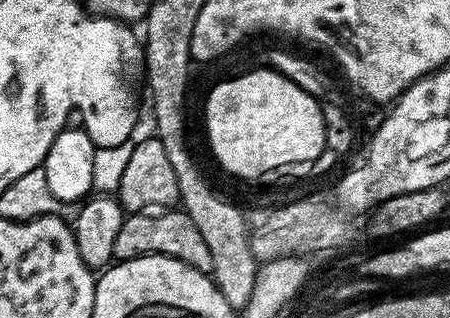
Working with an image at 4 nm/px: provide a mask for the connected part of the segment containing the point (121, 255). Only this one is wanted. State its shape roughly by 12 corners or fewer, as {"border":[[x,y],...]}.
{"border":[[184,210],[126,215],[113,260],[170,256],[213,271]]}

